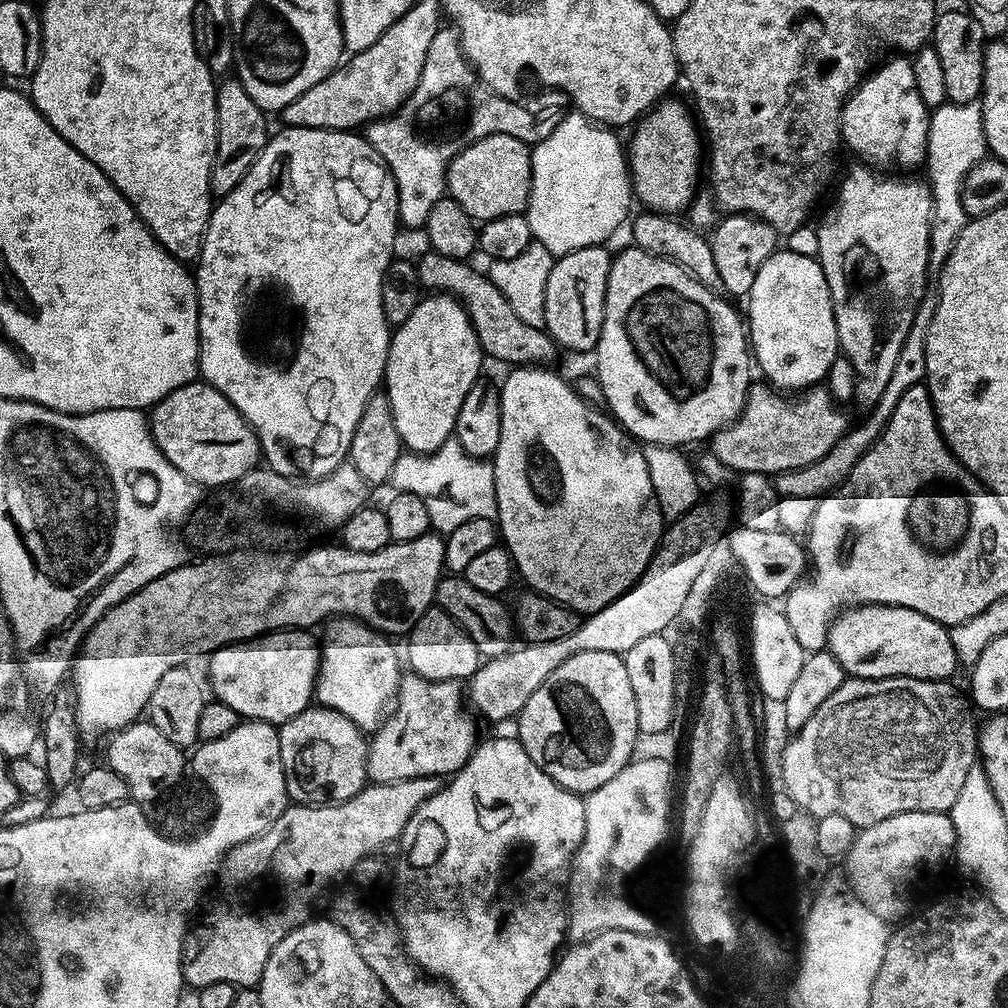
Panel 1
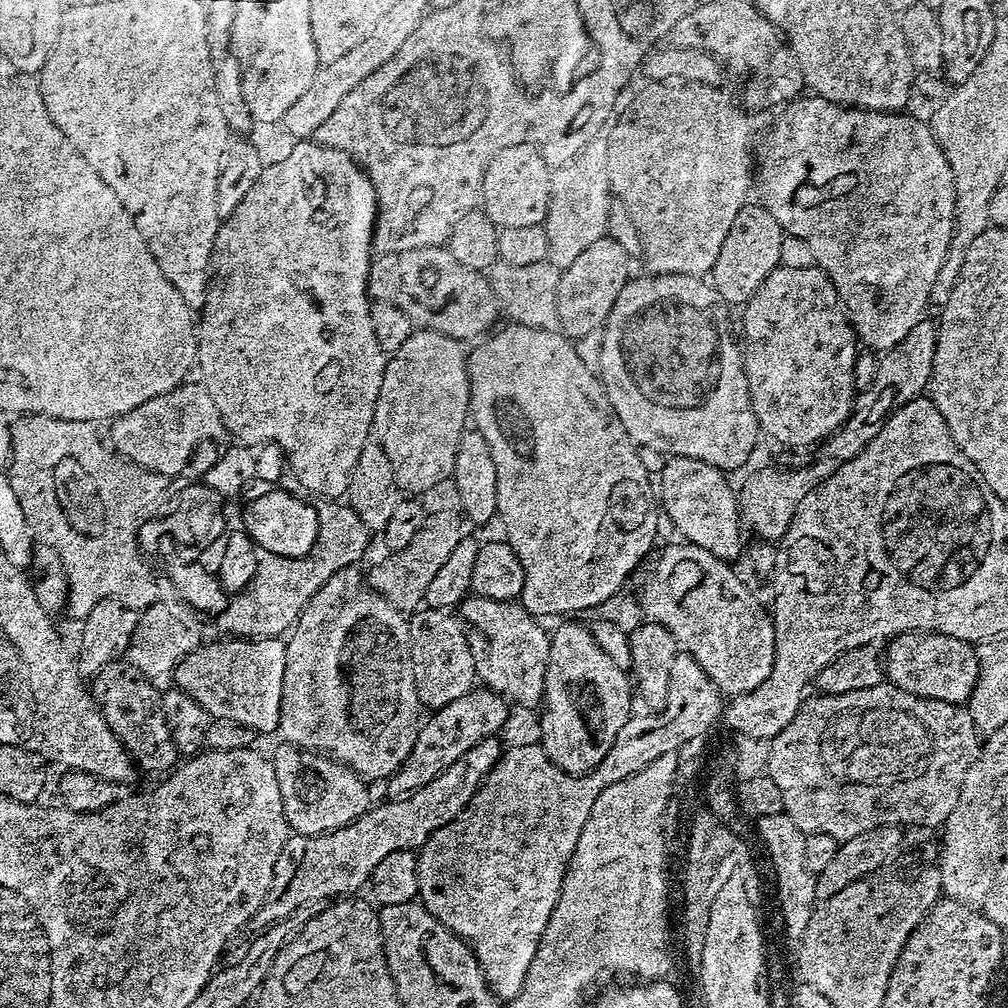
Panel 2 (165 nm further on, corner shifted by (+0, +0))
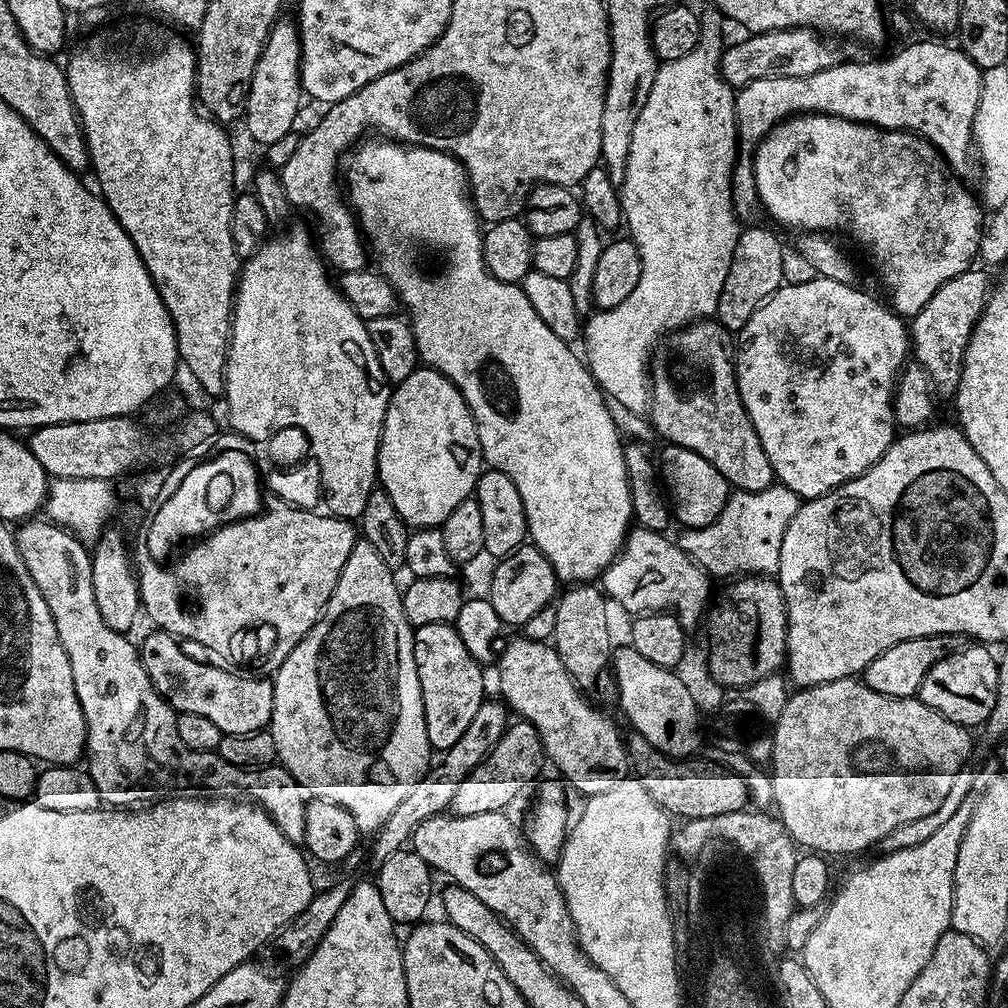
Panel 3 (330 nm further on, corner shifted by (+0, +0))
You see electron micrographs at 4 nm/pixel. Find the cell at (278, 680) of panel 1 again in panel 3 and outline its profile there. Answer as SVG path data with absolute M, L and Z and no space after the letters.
M152 630L152 633L145 638L144 641L139 641L138 651L140 654L140 661L146 670L146 674L150 678L150 682L156 687L156 693L160 695L165 702L170 705L177 713L189 712L190 714L202 714L202 718L210 718L210 722L214 722L214 726L218 726L221 734L229 736L230 734L250 734L251 732L258 732L267 729L272 723L272 680L268 678L261 678L256 674L241 674L236 670L229 670L227 667L215 668L212 664L203 664L200 660L195 660L192 656L187 656L183 652L181 641L163 630Z

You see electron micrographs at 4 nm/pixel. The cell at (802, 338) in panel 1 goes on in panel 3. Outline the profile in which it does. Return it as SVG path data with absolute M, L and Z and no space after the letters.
M816 276L810 282L797 284L781 284L772 297L764 301L754 314L750 314L750 322L740 329L738 339L740 345L734 348L736 365L736 385L742 398L742 406L758 434L758 442L762 442L762 450L766 450L766 458L770 458L772 475L785 488L789 488L801 501L813 500L838 486L862 475L892 445L898 435L897 417L892 411L892 398L898 383L898 377L910 356L910 332L905 321L892 311L887 303L875 300L868 292L856 288L855 283L843 284L834 282L834 278Z

